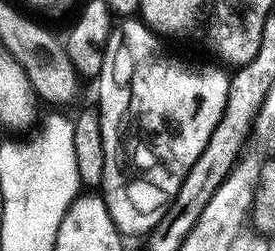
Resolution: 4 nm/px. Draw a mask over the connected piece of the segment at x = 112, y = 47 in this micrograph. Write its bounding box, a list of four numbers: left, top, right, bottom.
[96,19,230,235]

